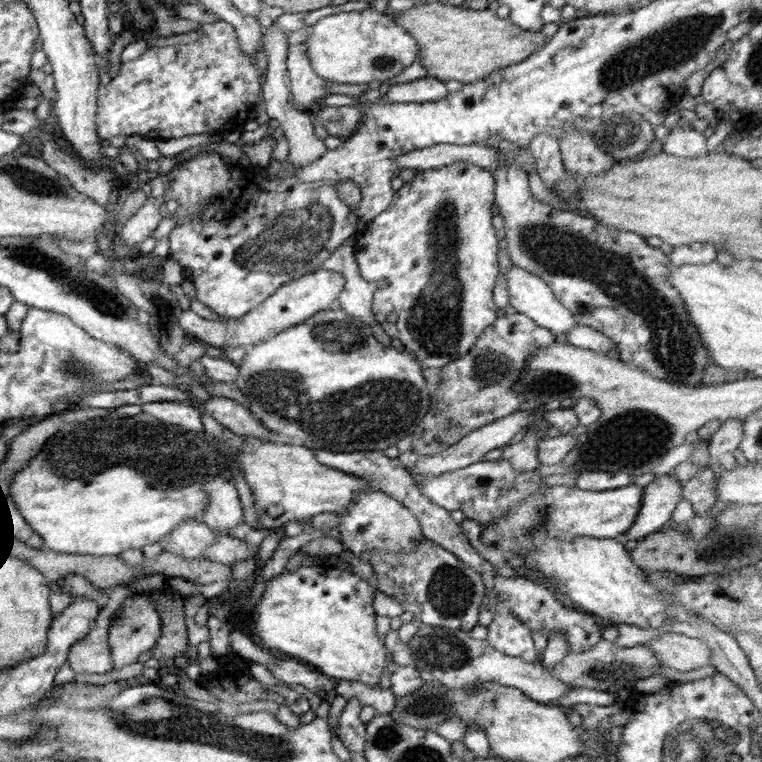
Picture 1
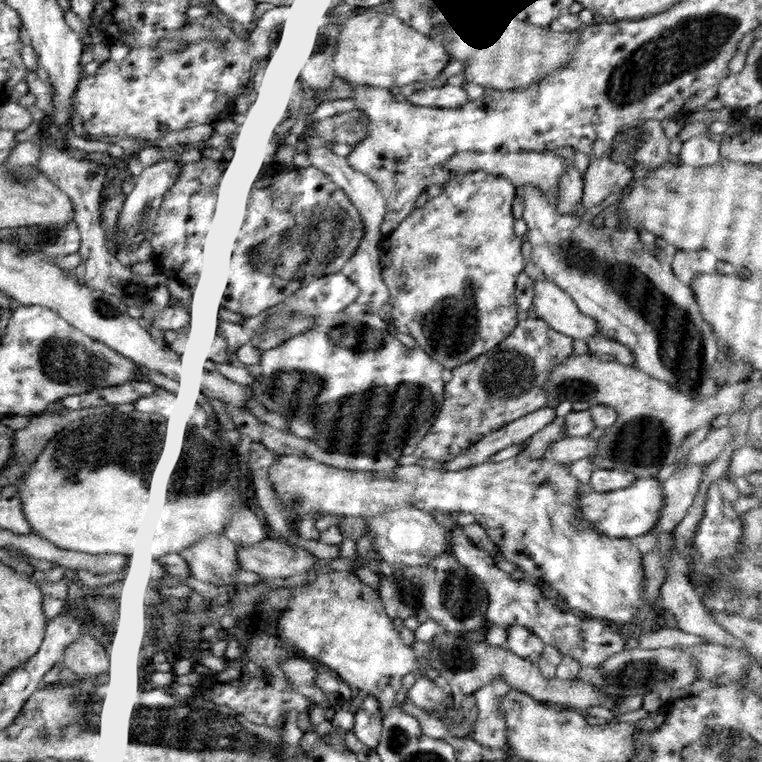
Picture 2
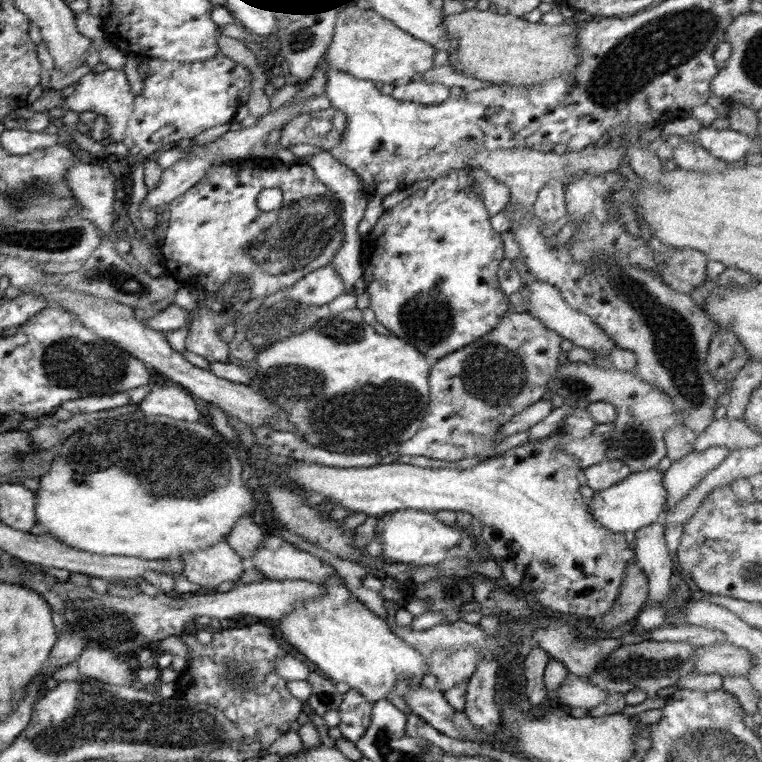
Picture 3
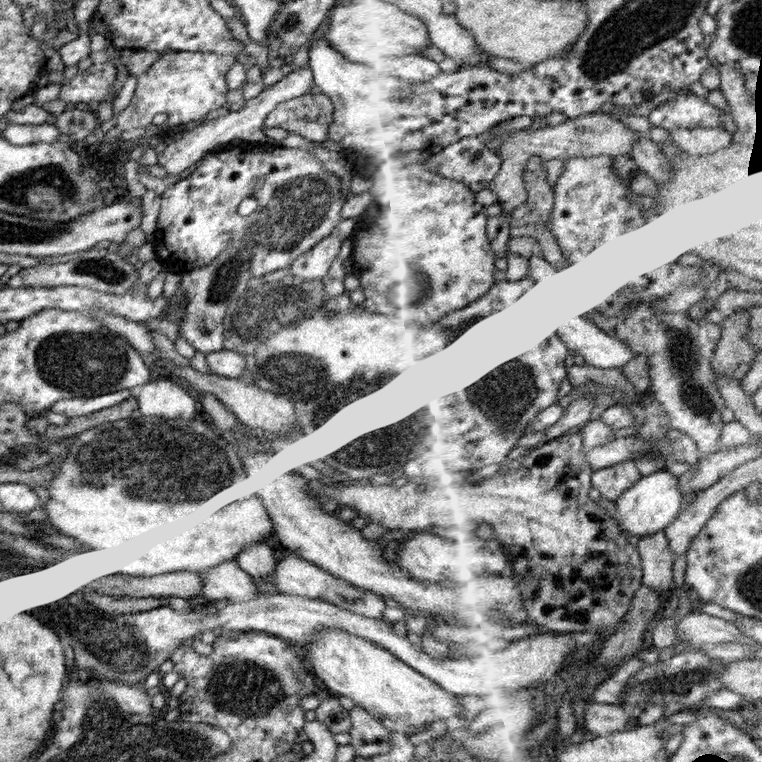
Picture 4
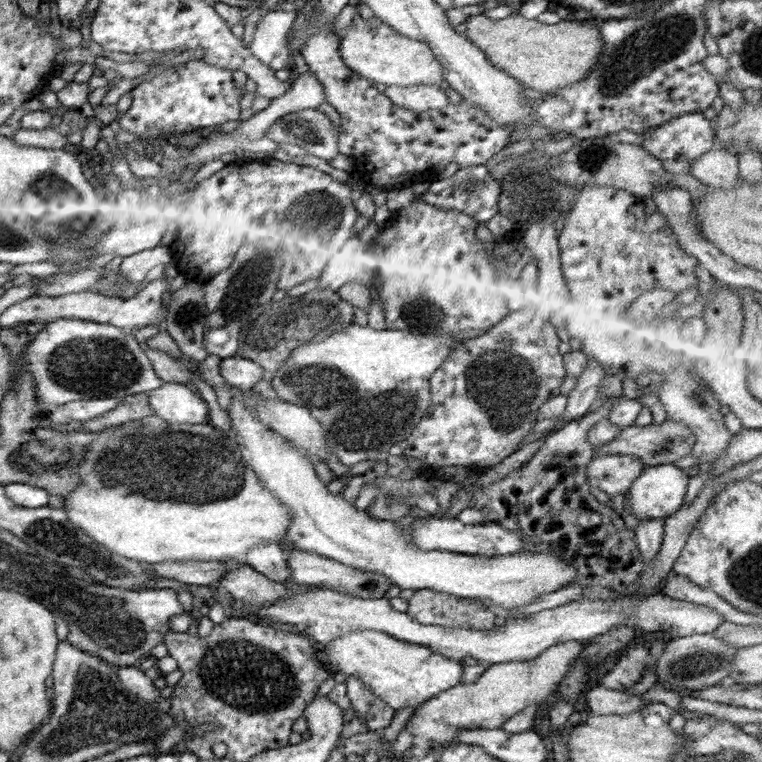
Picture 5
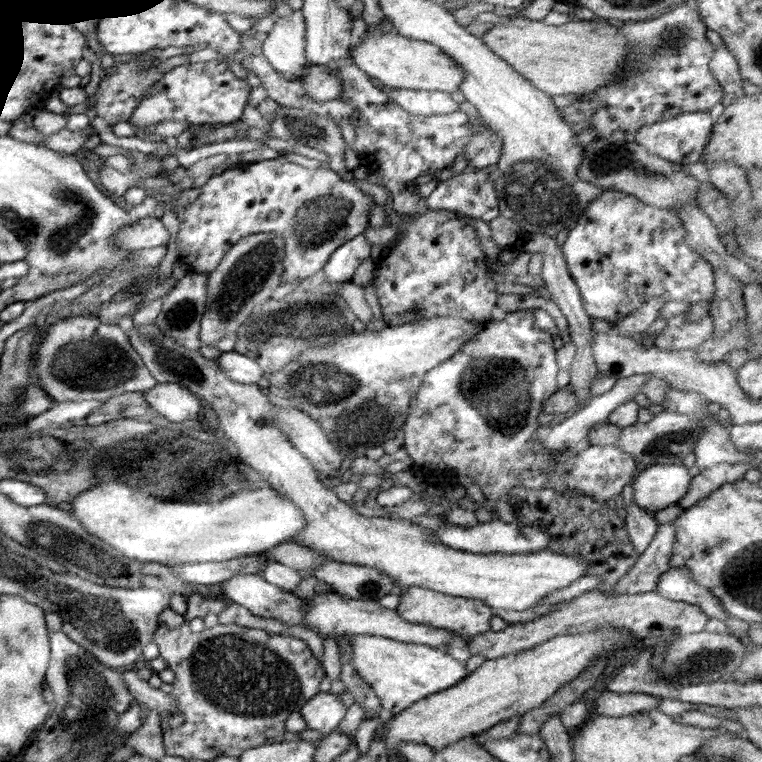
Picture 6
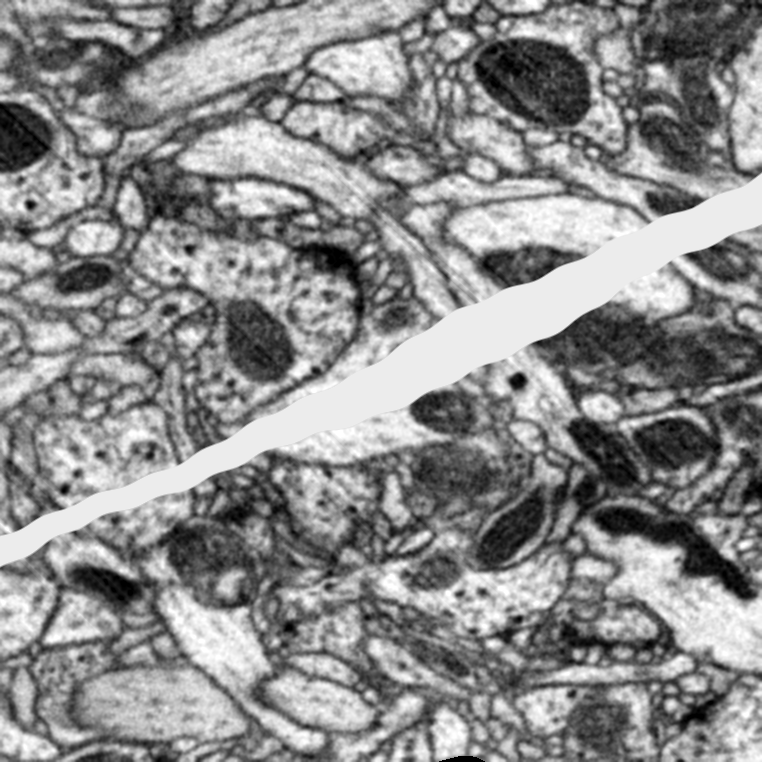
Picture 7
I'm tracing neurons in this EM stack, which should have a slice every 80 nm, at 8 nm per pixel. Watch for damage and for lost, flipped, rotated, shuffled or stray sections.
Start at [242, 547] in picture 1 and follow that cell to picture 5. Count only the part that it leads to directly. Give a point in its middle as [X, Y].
[307, 568]

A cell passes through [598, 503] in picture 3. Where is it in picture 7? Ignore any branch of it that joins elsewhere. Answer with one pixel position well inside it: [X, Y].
[96, 236]

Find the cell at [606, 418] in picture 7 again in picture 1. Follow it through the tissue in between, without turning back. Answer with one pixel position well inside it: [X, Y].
[183, 414]

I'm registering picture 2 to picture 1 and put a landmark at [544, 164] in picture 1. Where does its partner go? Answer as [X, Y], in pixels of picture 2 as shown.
[562, 169]

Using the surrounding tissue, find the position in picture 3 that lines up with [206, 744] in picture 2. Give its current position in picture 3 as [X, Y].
[190, 740]

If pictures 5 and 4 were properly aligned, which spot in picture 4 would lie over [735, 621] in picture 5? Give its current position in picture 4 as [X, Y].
[739, 634]

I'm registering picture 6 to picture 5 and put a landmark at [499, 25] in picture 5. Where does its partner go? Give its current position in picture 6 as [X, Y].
[505, 26]

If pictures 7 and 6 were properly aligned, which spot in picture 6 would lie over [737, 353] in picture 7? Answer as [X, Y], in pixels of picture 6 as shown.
[39, 458]

